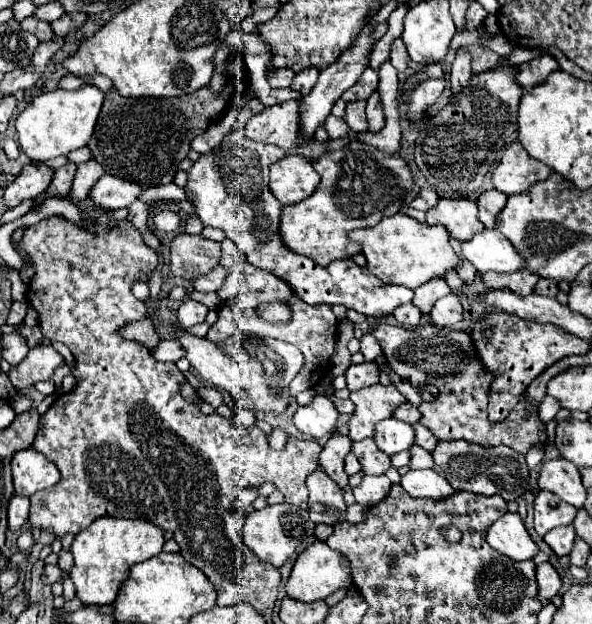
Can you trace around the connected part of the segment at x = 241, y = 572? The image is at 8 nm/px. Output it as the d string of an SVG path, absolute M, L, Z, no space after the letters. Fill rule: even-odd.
M104 209L86 217L98 225L98 231L80 229L62 217L48 217L30 225L18 243L20 251L36 265L36 275L28 287L28 301L38 311L42 333L46 339L62 341L78 363L74 373L78 385L70 393L56 397L54 405L40 419L40 429L32 445L60 469L62 477L54 487L30 497L30 523L38 529L52 529L62 537L64 533L80 533L102 515L146 519L174 533L182 557L214 583L220 607L236 603L274 607L280 571L260 561L244 545L242 511L234 509L234 501L242 489L258 489L264 483L274 483L286 503L306 509L308 491L304 481L316 469L322 447L316 441L288 437L286 447L274 451L258 427L238 431L228 419L216 413L204 415L200 407L182 399L178 387L186 379L176 363L158 363L150 355L150 349L118 337L116 331L122 325L146 317L146 305L132 295L130 287L136 279L148 281L158 263L158 255L144 245L132 223L110 221ZM114 223L120 225L120 231L108 229Z

